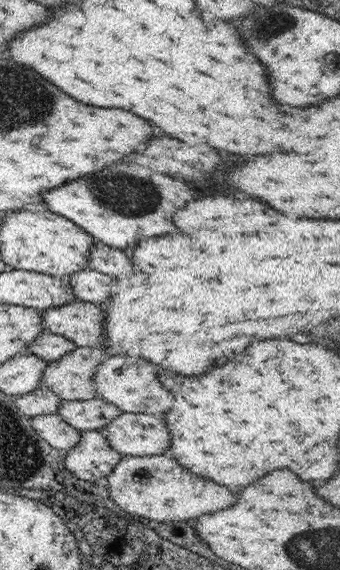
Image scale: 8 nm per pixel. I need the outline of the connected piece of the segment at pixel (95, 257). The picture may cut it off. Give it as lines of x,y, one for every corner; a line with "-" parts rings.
96,243
87,256
87,268
102,274
117,276
130,268
130,258
123,250

